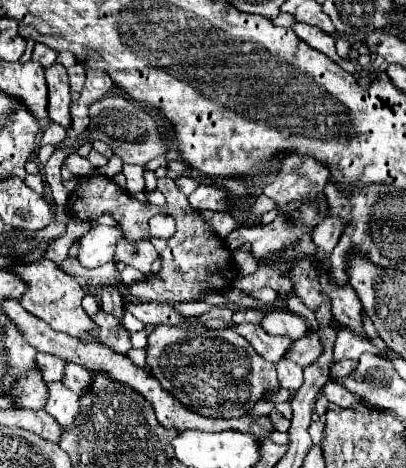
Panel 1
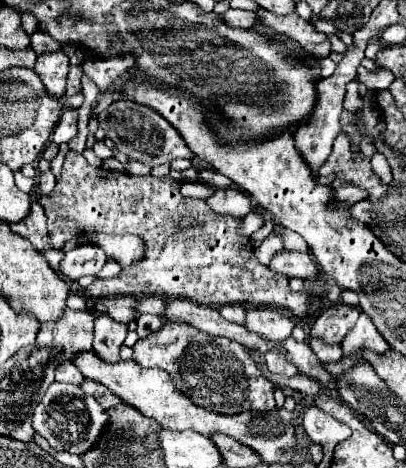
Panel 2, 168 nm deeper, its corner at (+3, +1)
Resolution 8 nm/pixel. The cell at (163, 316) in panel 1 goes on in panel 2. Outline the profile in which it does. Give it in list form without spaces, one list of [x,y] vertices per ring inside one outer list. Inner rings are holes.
[[[106,297],[94,303],[94,311],[106,313],[120,323],[130,323],[138,319],[138,299],[134,297]]]

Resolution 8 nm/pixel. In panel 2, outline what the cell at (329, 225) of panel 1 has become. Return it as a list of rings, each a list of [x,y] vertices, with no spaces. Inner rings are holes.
[[[360,201],[354,207],[350,207],[350,215],[354,217],[354,221],[368,223],[370,221],[370,205],[366,205],[366,201]]]

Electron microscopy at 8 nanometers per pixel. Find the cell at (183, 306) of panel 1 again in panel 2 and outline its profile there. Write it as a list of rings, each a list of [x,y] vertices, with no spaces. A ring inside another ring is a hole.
[[[140,297],[138,299],[138,311],[162,315],[166,311],[166,299],[162,299],[162,297]]]

